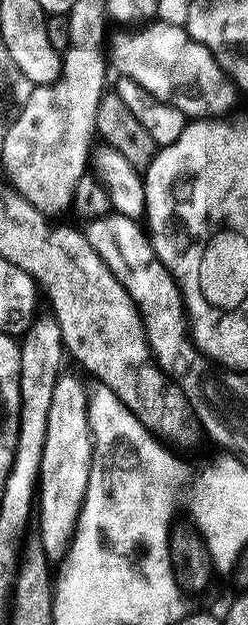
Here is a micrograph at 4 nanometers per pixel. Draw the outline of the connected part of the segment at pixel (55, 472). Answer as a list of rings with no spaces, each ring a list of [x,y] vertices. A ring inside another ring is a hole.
[[[60,377],[54,386],[46,440],[38,475],[37,518],[39,514],[39,545],[51,564],[64,561],[72,542],[78,516],[85,498],[89,468],[92,462],[92,435],[88,425],[88,393],[75,378]]]

